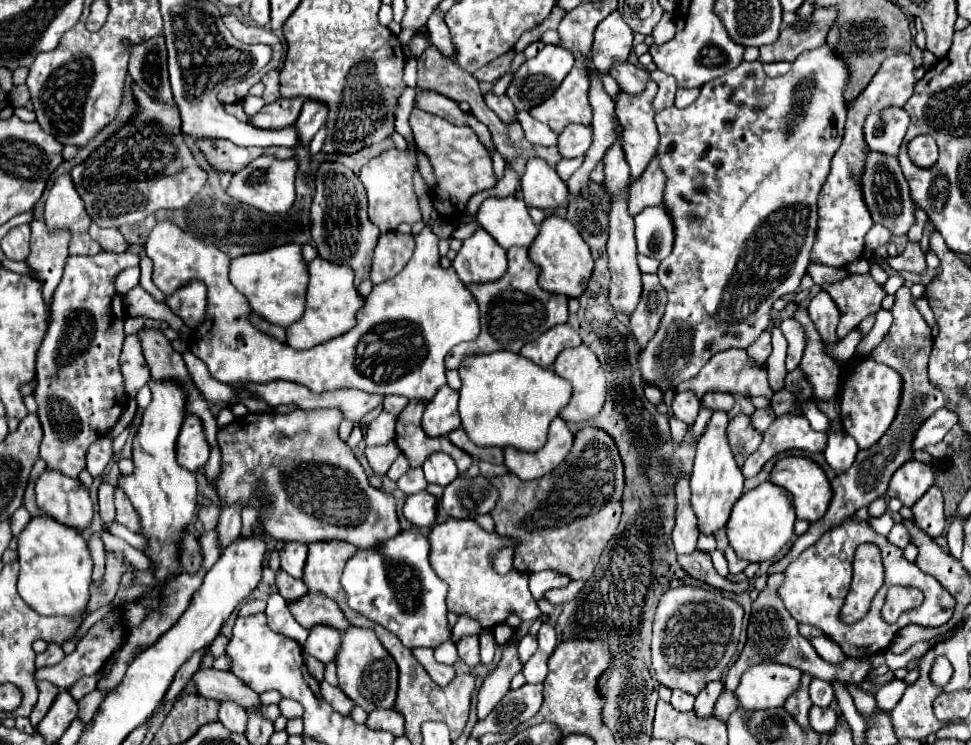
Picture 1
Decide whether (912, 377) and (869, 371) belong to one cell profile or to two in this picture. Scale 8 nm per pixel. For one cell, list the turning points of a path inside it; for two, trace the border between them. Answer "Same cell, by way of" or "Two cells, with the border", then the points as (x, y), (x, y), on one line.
Two cells, with the border (860, 450), (871, 448), (891, 426), (897, 414), (898, 400), (900, 400), (902, 391), (902, 379), (897, 371), (872, 359), (863, 361)

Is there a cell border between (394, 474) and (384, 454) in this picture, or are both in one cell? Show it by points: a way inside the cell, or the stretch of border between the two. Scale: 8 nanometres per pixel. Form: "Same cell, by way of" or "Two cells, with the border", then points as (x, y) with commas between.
Two cells, with the border (386, 475), (387, 471), (389, 471), (389, 469), (391, 468), (391, 465), (395, 462), (395, 459), (397, 459), (397, 457), (401, 454)

